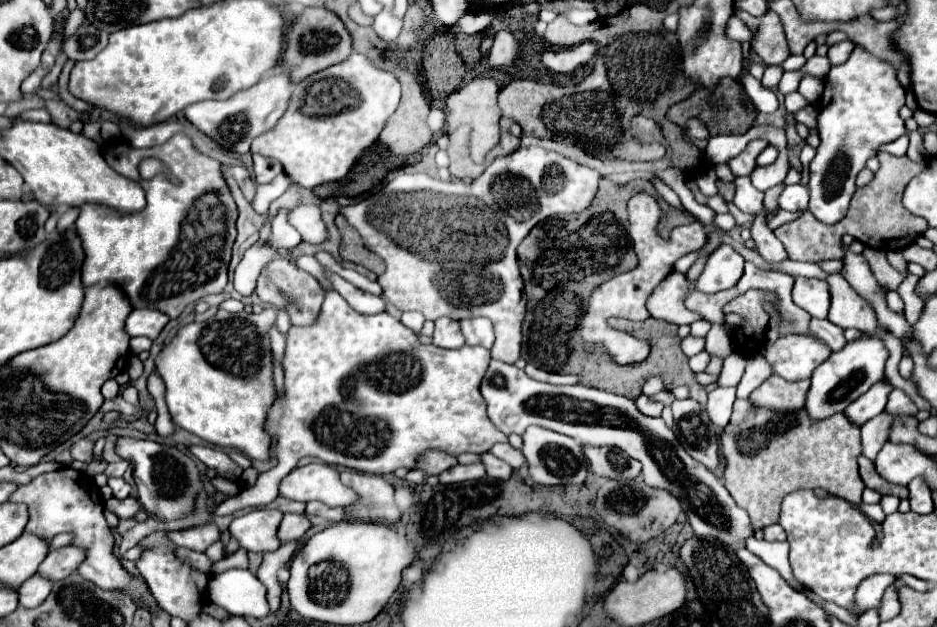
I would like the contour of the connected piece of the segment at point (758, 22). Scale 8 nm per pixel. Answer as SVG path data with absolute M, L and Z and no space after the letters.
M771 9L761 17L753 17L745 11L735 11L735 13L753 31L751 47L767 65L779 65L789 57L789 47L777 13L773 13Z

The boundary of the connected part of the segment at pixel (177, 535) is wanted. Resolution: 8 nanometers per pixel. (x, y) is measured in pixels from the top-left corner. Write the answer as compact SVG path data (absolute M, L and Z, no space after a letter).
M209 523L209 525L185 529L185 531L173 531L169 533L169 539L179 547L203 553L209 545L219 541L219 529L213 523Z

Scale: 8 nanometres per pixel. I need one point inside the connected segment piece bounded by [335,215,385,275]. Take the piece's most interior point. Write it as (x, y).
(352, 248)

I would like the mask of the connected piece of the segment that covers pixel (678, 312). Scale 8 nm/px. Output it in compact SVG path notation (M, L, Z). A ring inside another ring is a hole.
M673 271L651 293L651 297L647 299L647 309L653 319L663 319L675 325L691 325L701 315L687 311L683 305L683 297L685 297L685 275Z

